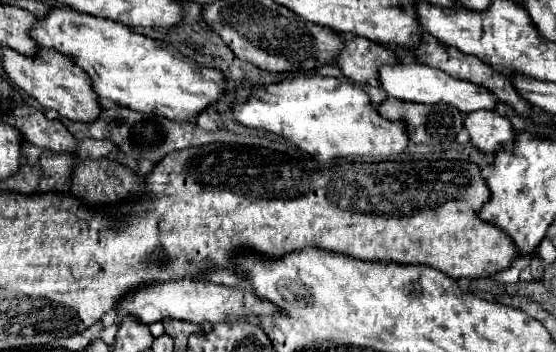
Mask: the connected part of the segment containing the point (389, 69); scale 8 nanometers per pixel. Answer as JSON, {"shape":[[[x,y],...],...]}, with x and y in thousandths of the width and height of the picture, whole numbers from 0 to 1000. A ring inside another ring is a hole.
{"shape":[[[764,182],[689,188],[689,199],[682,205],[682,233],[700,273],[721,278],[728,290],[754,290],[754,295],[797,290],[797,295],[811,295],[811,301],[826,307],[833,324],[894,307],[894,284],[887,278],[887,267],[872,244],[847,239],[840,227],[818,227],[808,210],[800,210],[797,199],[786,199],[786,193],[775,193],[775,188],[764,188]]]}

